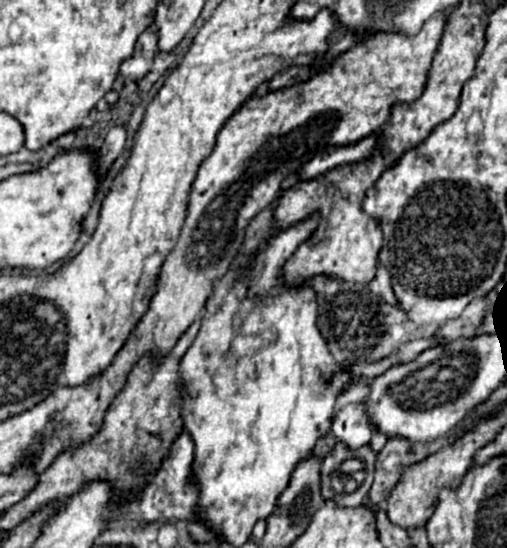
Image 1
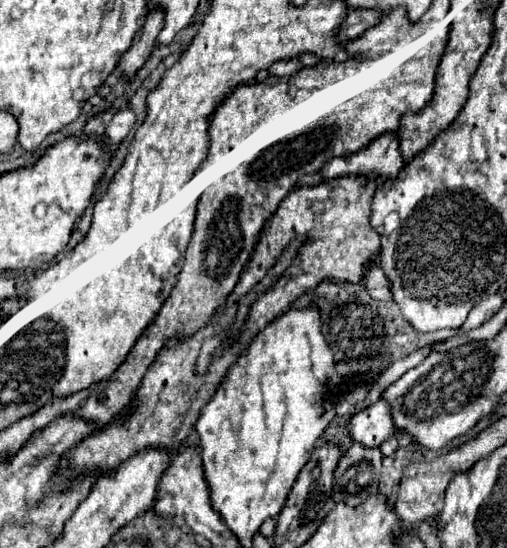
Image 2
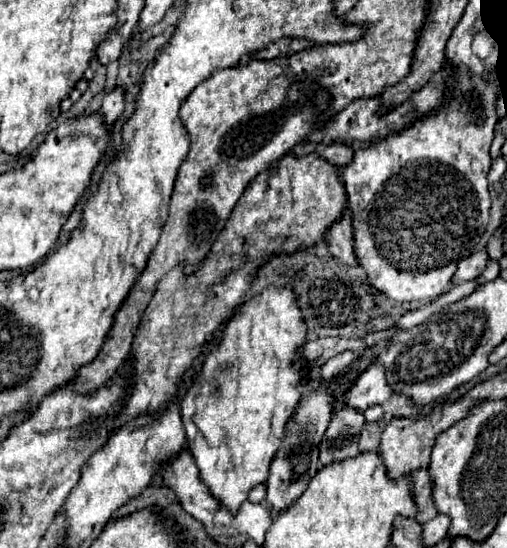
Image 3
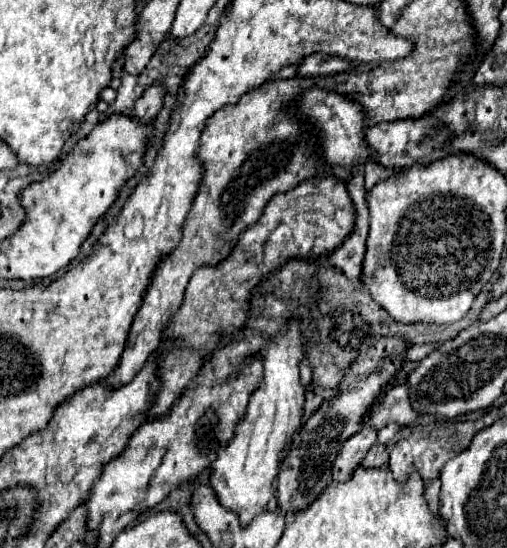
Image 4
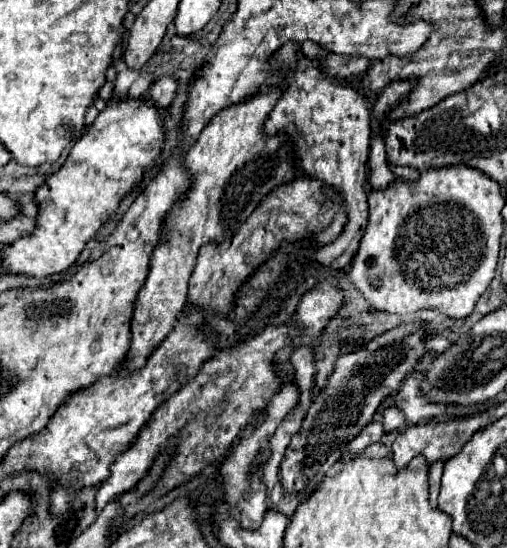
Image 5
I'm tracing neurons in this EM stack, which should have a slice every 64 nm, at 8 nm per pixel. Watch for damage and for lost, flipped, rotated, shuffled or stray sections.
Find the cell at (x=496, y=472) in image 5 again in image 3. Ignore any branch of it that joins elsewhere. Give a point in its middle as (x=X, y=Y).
(x=477, y=466)

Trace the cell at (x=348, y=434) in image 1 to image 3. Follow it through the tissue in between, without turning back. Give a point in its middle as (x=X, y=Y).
(x=372, y=389)

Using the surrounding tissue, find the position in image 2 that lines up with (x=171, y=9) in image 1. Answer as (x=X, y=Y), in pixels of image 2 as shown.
(x=167, y=4)

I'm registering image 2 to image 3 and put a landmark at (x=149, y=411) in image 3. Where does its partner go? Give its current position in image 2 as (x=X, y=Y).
(x=166, y=432)

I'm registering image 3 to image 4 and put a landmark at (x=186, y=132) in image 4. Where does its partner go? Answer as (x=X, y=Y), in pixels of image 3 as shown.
(x=162, y=117)

